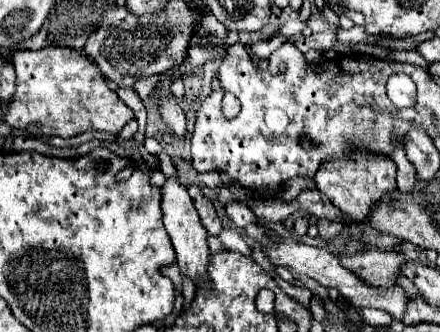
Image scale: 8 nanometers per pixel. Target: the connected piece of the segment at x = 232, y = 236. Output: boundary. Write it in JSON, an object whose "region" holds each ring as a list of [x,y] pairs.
{"region":[[[223,229],[219,238],[227,250],[238,251],[243,255],[251,256],[251,248],[236,231]]]}

